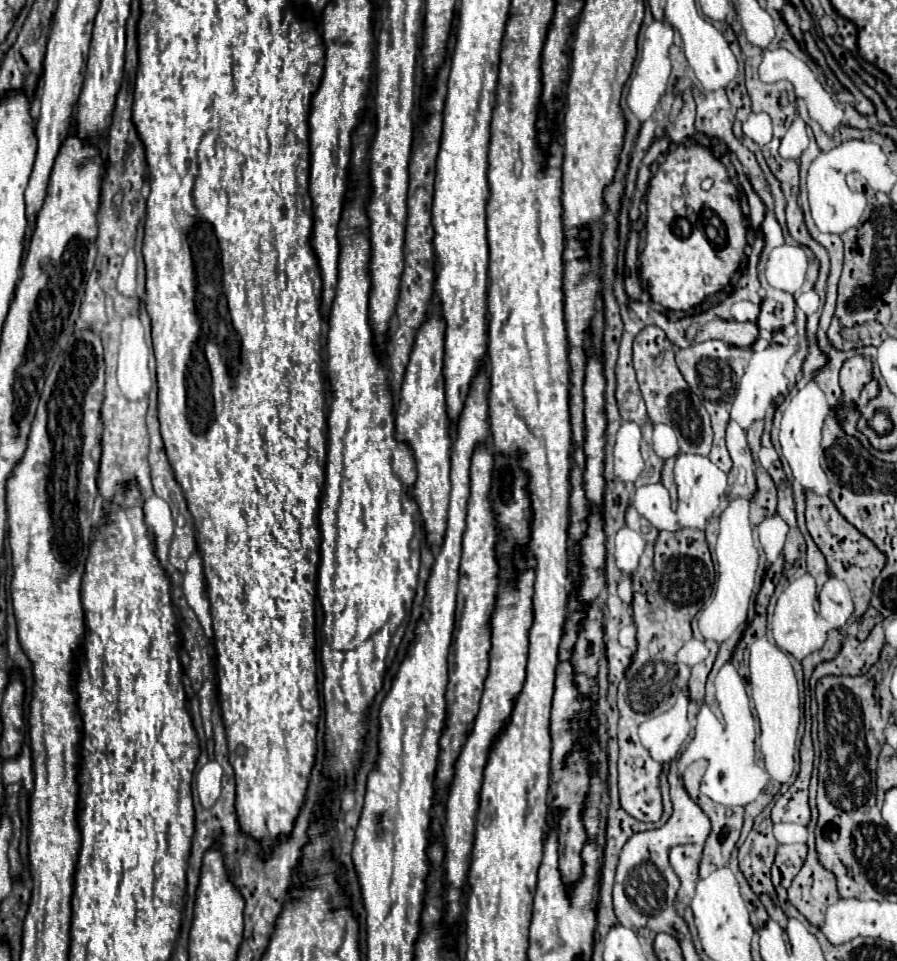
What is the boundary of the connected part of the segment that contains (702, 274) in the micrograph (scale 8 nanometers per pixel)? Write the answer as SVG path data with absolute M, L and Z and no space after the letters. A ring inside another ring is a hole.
M680 144L666 156L666 162L660 164L658 172L652 176L646 204L646 246L640 256L640 278L642 286L650 292L652 302L662 304L666 310L690 310L700 306L708 296L722 292L738 270L748 246L748 228L740 210L738 190L732 184L724 164L702 146L686 148ZM706 178L714 180L710 190L702 190L702 182Z

